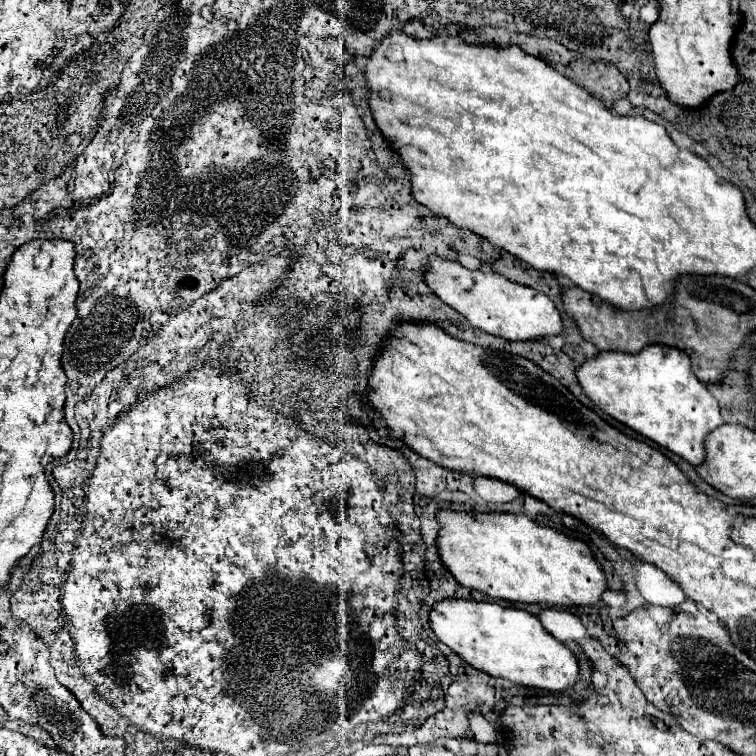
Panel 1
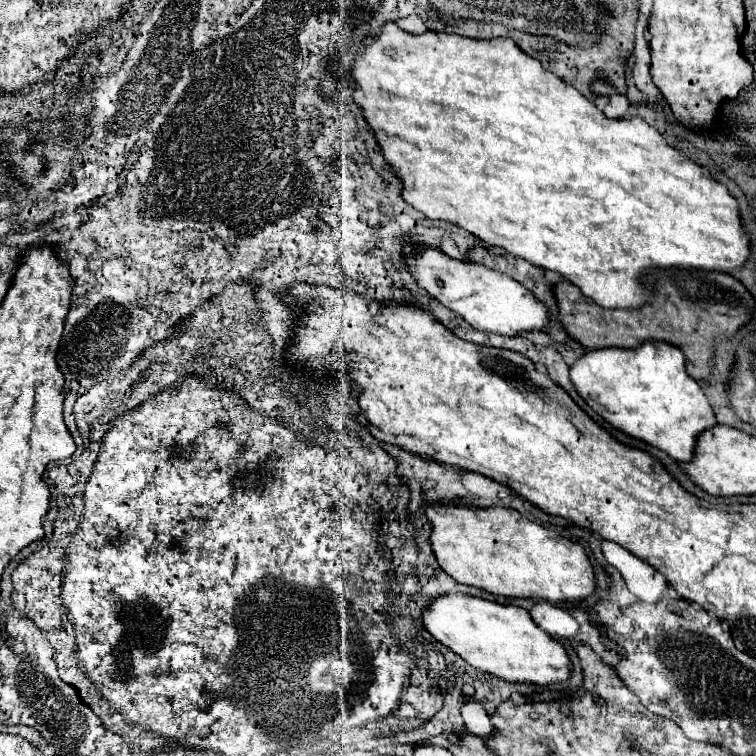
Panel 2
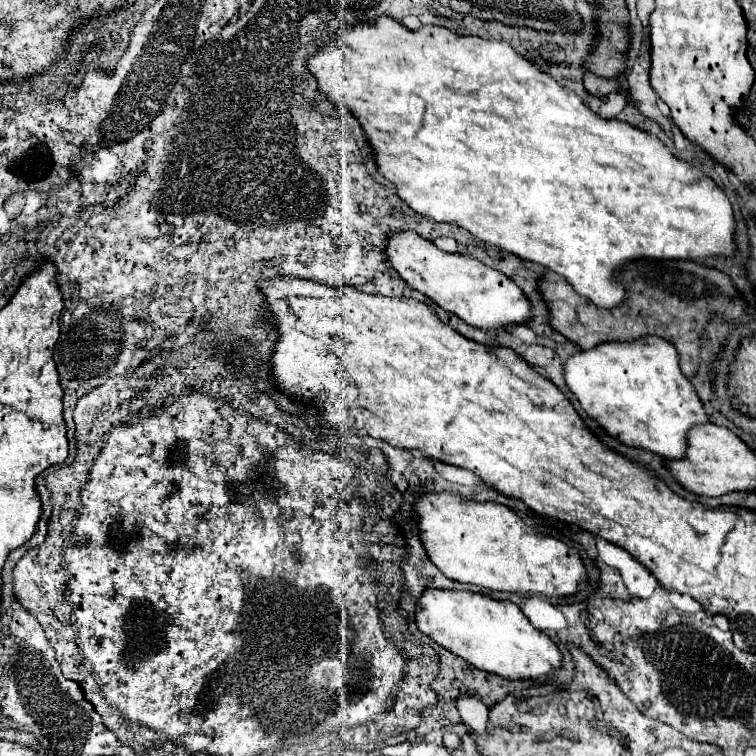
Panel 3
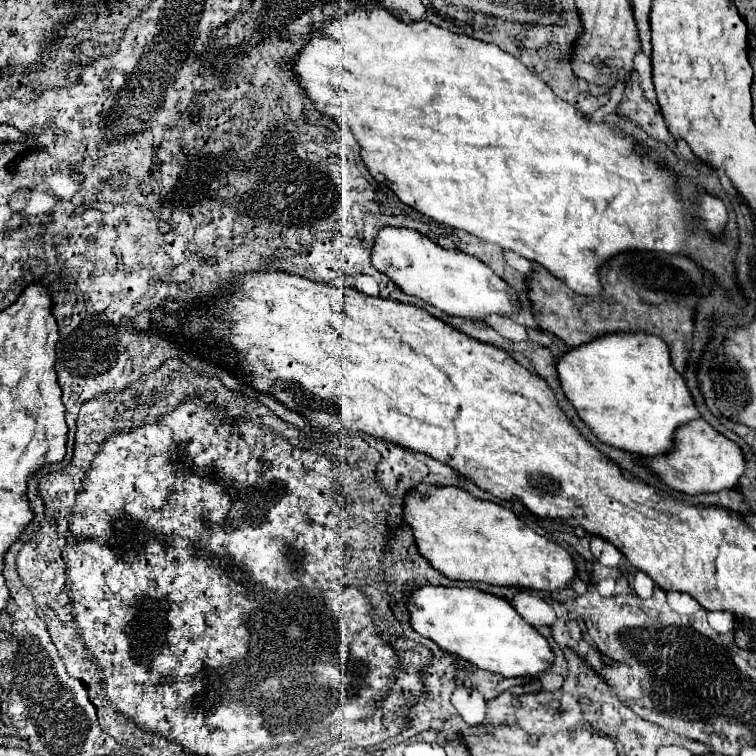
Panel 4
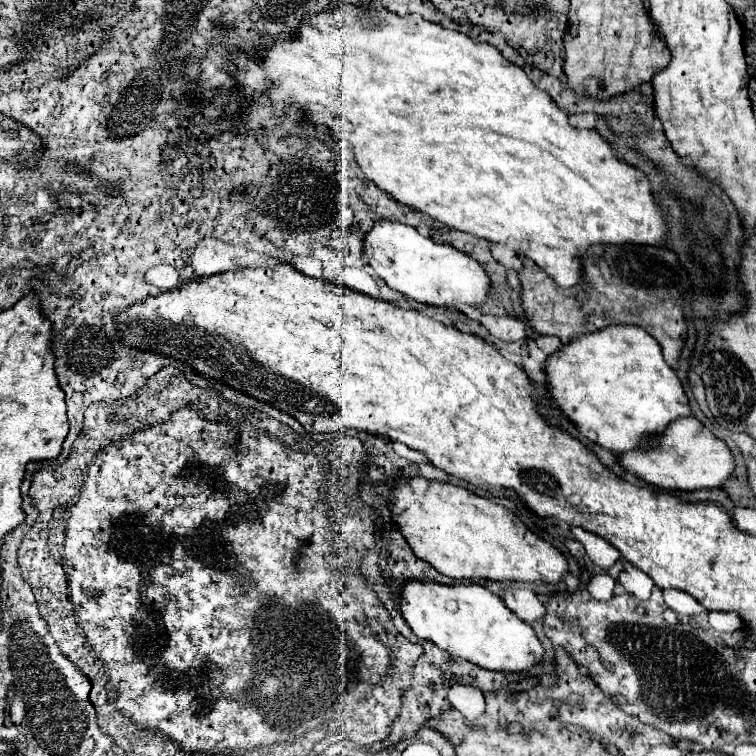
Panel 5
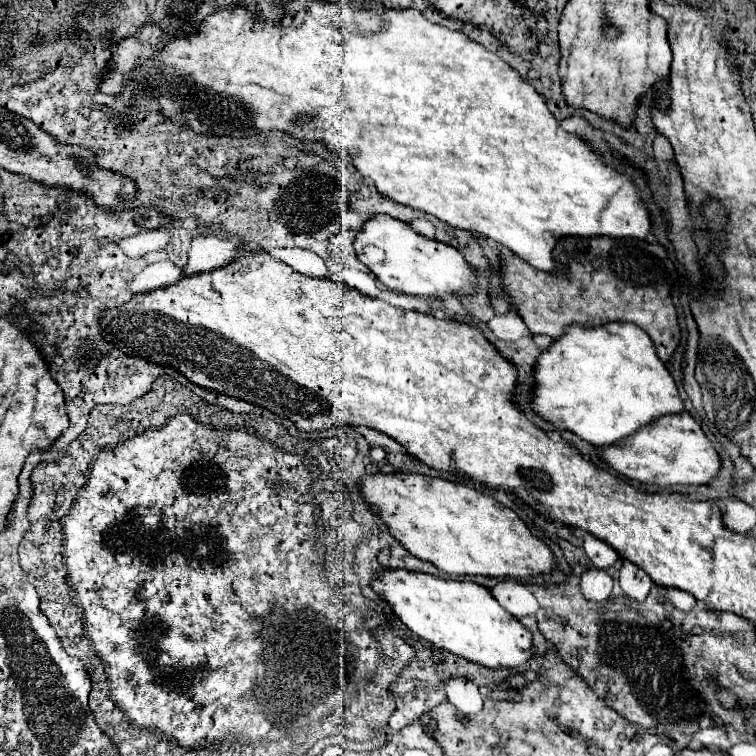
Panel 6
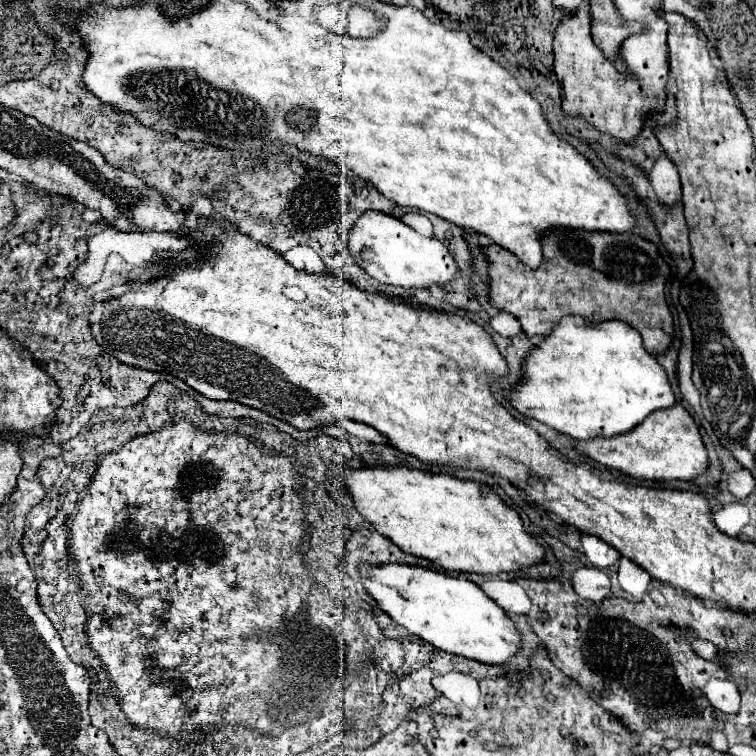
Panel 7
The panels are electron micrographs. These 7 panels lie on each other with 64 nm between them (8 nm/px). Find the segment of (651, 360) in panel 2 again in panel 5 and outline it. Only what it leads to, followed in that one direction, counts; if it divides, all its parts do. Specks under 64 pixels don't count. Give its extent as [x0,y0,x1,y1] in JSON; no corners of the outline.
[546,324,692,454]

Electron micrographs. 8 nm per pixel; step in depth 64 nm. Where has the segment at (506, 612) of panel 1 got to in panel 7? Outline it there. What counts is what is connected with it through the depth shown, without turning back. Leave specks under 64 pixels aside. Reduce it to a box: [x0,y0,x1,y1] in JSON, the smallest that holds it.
[358,564,520,664]

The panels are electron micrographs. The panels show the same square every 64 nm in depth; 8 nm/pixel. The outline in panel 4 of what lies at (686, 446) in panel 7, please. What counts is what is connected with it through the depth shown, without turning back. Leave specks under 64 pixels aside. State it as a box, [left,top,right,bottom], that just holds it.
[638,418,744,494]

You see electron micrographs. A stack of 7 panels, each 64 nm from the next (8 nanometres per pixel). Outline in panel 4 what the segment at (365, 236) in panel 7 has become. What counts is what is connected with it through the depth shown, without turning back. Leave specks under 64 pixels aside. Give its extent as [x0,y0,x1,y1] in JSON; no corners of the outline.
[372,228,518,320]

